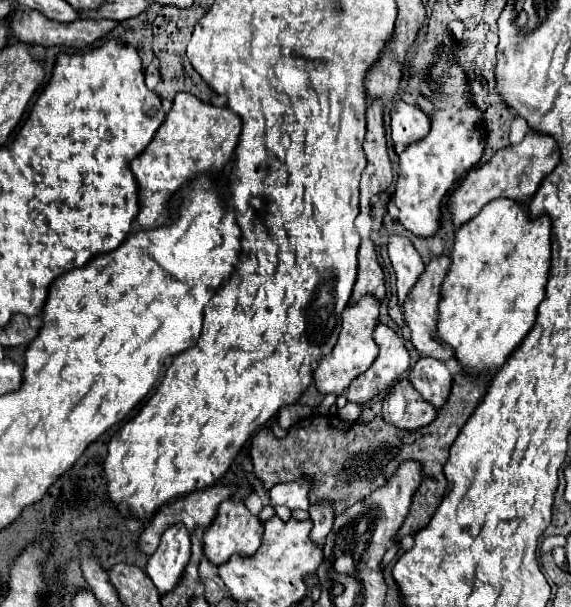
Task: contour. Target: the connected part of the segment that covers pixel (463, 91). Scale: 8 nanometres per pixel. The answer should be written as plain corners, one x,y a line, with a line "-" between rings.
441,54
437,64
431,68
431,74
435,88
441,88
441,92
433,90
435,110
429,116
431,132
421,142
407,146
407,150
399,154
399,176
393,194
393,200
399,208
401,226
421,238
429,238
439,232
443,198
481,160
485,148
481,112
477,112
477,108
473,108
469,102
465,70
455,64
449,54

